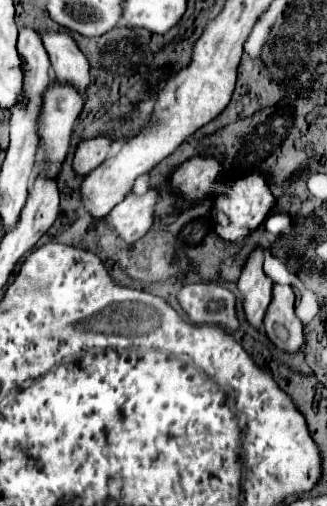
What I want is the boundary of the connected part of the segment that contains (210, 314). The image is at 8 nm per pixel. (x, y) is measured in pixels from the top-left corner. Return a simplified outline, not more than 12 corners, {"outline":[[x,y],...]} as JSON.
{"outline":[[184,285],[178,301],[194,323],[240,327],[222,285]]}

